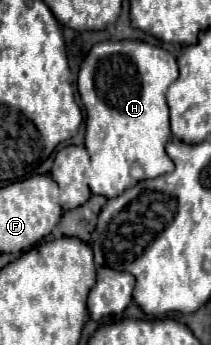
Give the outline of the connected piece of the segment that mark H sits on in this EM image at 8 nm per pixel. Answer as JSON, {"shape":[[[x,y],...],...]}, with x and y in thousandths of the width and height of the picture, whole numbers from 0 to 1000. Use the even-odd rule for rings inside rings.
{"shape":[[[630,113],[441,130],[365,223],[365,264],[412,322],[403,426],[431,455],[422,542],[441,559],[555,571],[640,536],[640,519],[611,507],[611,472],[630,461],[668,472],[687,519],[820,496],[820,467],[782,443],[810,397],[782,270],[839,223],[839,171],[744,130]]]}

